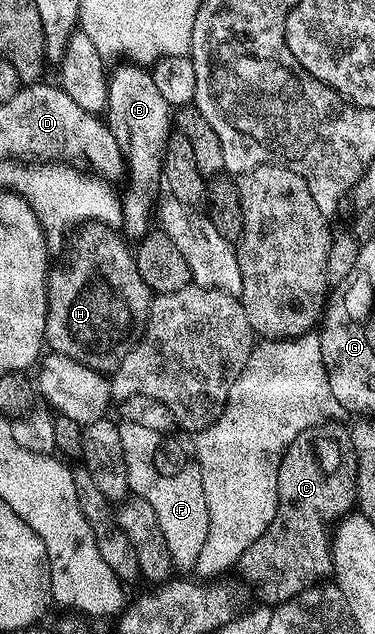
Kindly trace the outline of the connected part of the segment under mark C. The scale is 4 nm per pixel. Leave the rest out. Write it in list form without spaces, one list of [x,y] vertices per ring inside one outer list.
[[[333,419],[310,427],[290,443],[278,467],[278,507],[270,527],[258,535],[258,540],[242,555],[238,574],[252,588],[259,604],[275,607],[294,599],[312,585],[323,582],[332,572],[332,546],[330,544],[330,525],[328,520],[347,514],[357,504],[356,496],[356,452],[352,446],[349,426]]]

